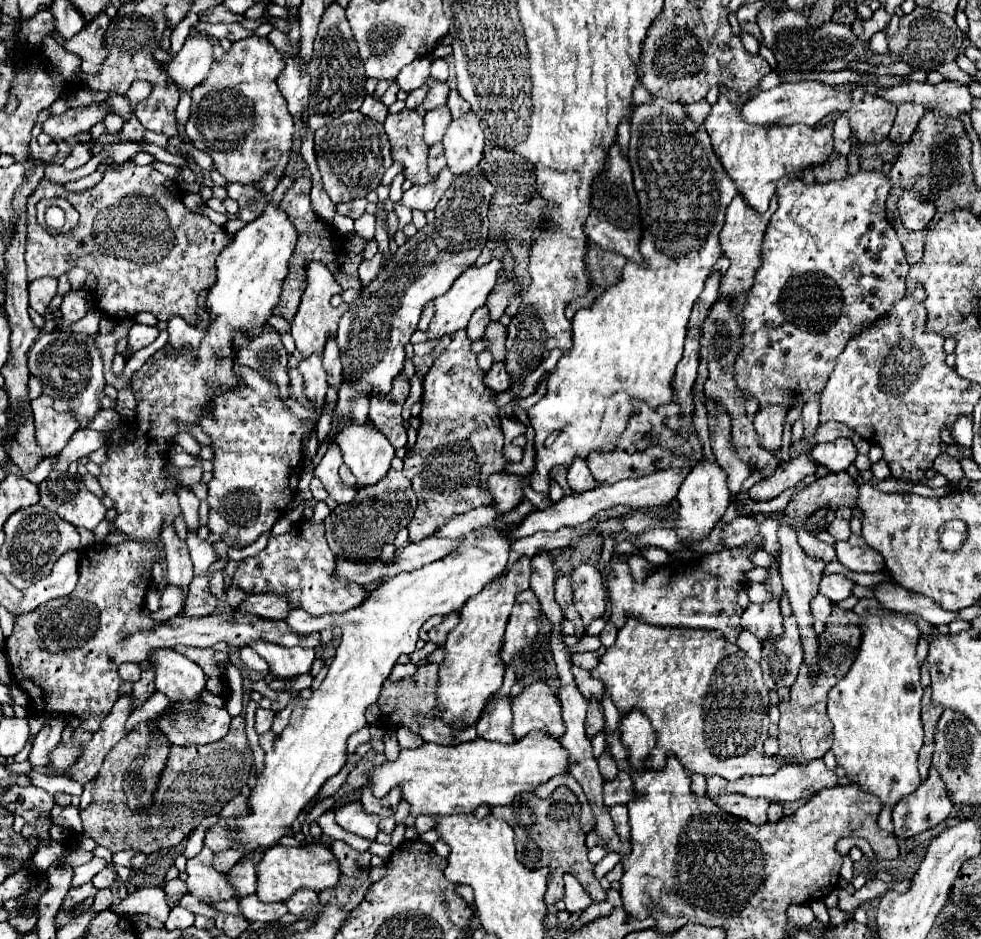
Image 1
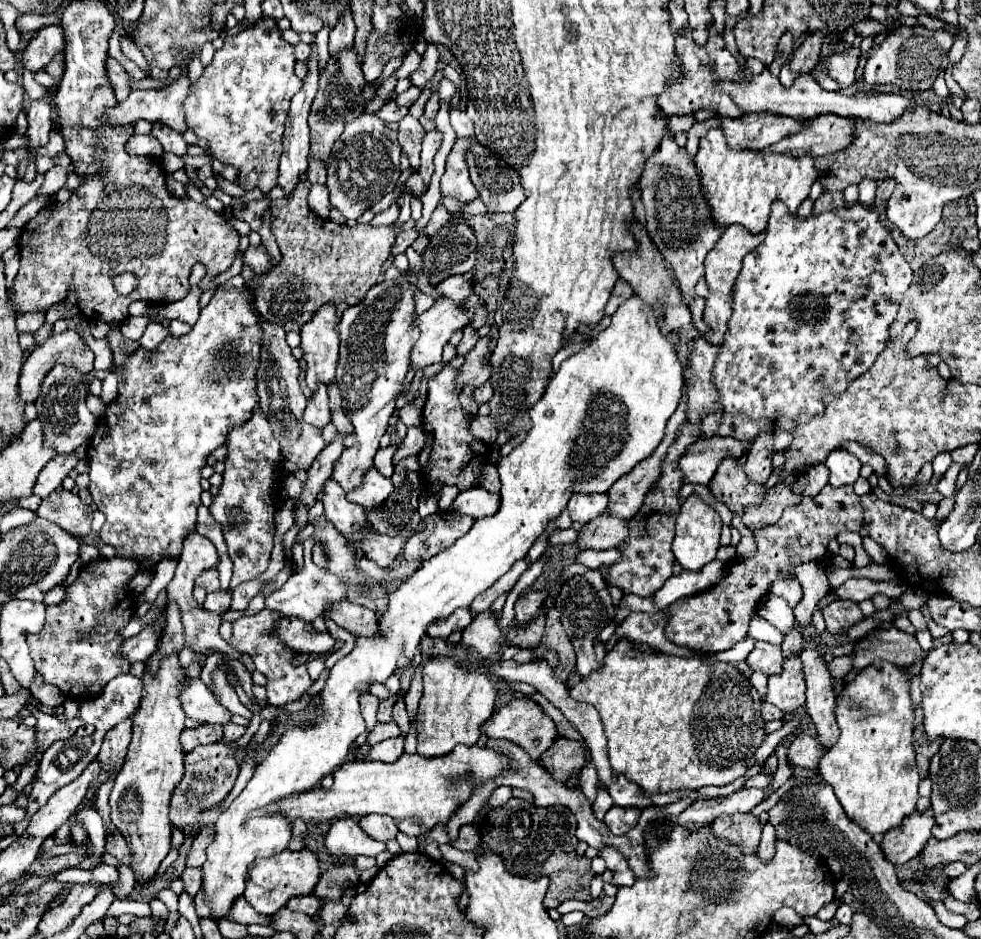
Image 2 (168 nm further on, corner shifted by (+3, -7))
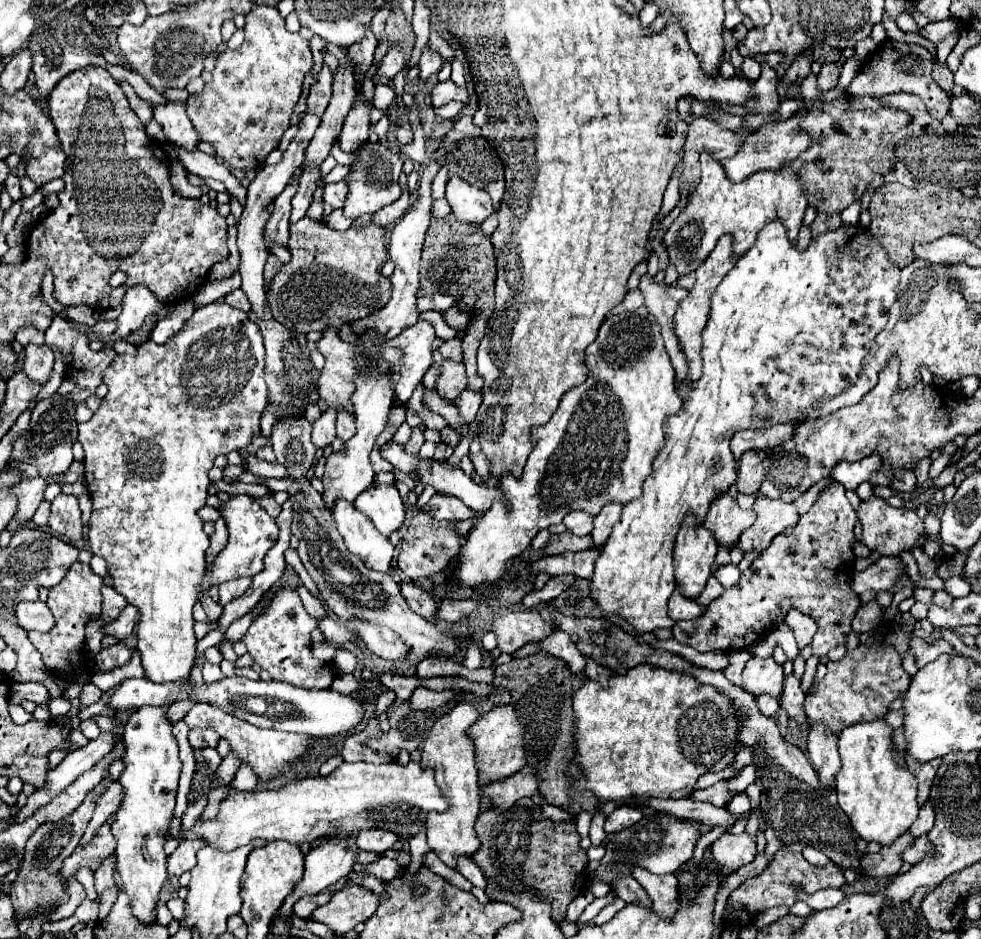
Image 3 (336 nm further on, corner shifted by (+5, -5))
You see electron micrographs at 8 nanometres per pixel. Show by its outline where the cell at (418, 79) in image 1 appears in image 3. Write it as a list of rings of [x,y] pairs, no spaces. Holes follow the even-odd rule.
[[[426,45],[424,51],[422,51],[422,57],[420,57],[420,63],[418,65],[420,65],[420,77],[422,79],[430,79],[434,73],[438,73],[442,69],[444,59],[440,57],[438,51],[434,51],[434,49],[430,49]]]

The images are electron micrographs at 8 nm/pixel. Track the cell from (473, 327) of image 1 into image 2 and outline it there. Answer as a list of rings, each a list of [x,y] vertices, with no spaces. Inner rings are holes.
[[[466,325],[466,327],[464,327],[464,337],[462,337],[460,345],[456,347],[456,349],[458,349],[458,353],[460,353],[460,355],[466,355],[466,353],[476,345],[476,341],[478,341],[478,339],[480,339],[480,337],[478,337],[478,331],[476,331],[474,327]]]

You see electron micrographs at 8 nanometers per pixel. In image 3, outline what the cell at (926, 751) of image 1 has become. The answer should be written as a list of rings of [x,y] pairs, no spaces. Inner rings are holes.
[[[926,803],[926,805],[920,809],[920,815],[918,815],[918,819],[914,821],[910,833],[912,833],[912,837],[928,835],[932,827],[934,827],[934,811],[932,811],[932,805]]]

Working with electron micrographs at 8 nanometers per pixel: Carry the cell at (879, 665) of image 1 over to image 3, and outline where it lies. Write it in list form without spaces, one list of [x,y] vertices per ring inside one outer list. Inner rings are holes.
[[[878,719],[872,723],[850,725],[838,735],[842,759],[842,769],[836,775],[838,805],[848,815],[854,831],[866,843],[876,841],[878,845],[892,845],[904,835],[916,821],[920,809],[916,803],[916,777],[908,769],[896,765],[890,733],[892,729]]]

